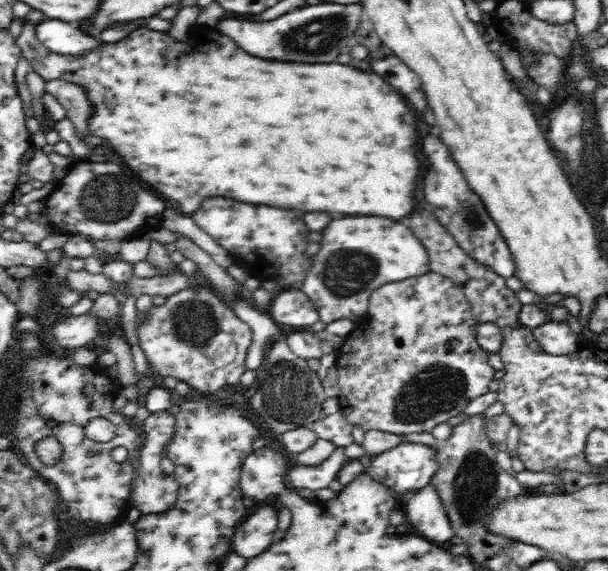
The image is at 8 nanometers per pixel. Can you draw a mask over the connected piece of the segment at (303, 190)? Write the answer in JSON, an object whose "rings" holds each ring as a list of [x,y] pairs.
{"rings":[[[24,21],[24,29],[19,36],[16,44],[21,48],[21,57],[28,59],[35,71],[44,81],[64,80],[81,86],[86,93],[87,99],[92,107],[96,107],[96,115],[90,119],[88,129],[96,137],[108,139],[114,151],[130,165],[136,167],[134,171],[148,183],[154,183],[152,187],[158,189],[164,197],[172,199],[178,203],[180,211],[186,215],[199,210],[198,205],[202,205],[204,199],[210,197],[226,197],[226,199],[236,199],[240,203],[252,203],[252,205],[270,205],[270,207],[282,207],[282,209],[298,209],[298,211],[324,211],[324,213],[344,213],[344,215],[378,215],[378,217],[388,217],[394,221],[404,221],[408,219],[416,207],[416,185],[418,177],[422,177],[422,161],[418,163],[418,145],[420,145],[420,135],[418,135],[418,121],[412,113],[412,109],[406,105],[398,93],[388,87],[388,83],[366,71],[358,71],[350,65],[336,65],[336,63],[316,63],[316,65],[304,65],[304,63],[272,63],[264,59],[254,59],[248,53],[244,53],[232,39],[226,35],[214,35],[214,41],[188,47],[186,43],[179,43],[168,36],[167,32],[154,31],[138,28],[132,30],[125,39],[114,44],[104,44],[98,53],[86,53],[74,57],[72,55],[58,55],[49,51],[42,45],[34,45],[34,33],[32,25]]]}

